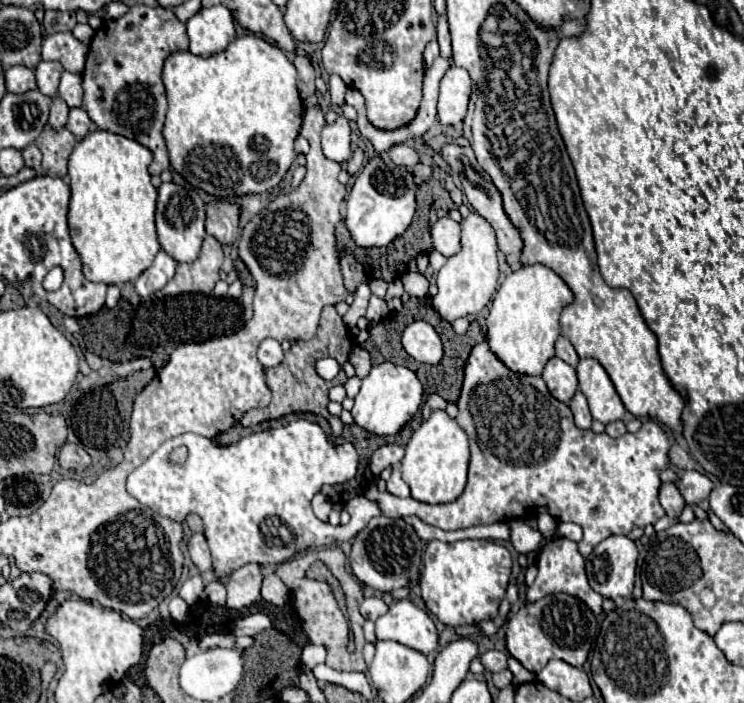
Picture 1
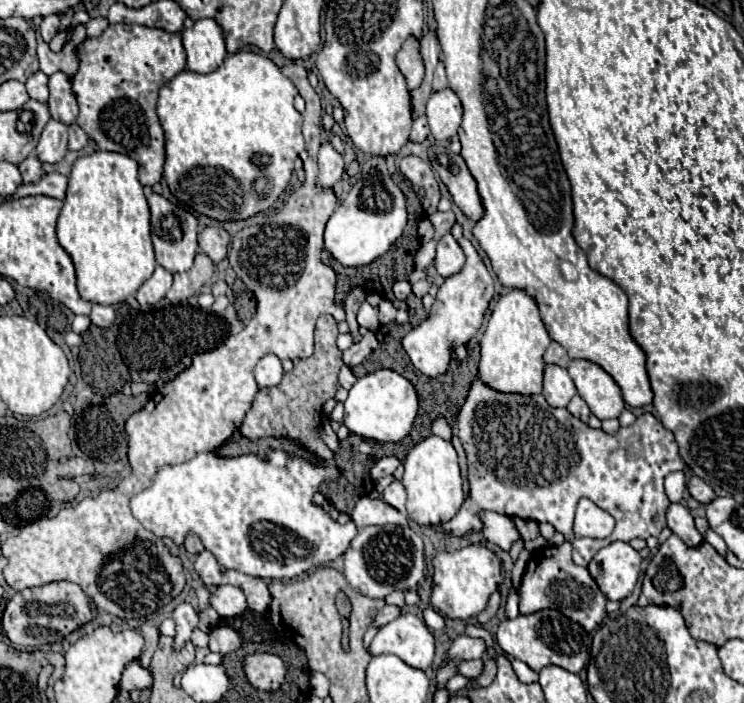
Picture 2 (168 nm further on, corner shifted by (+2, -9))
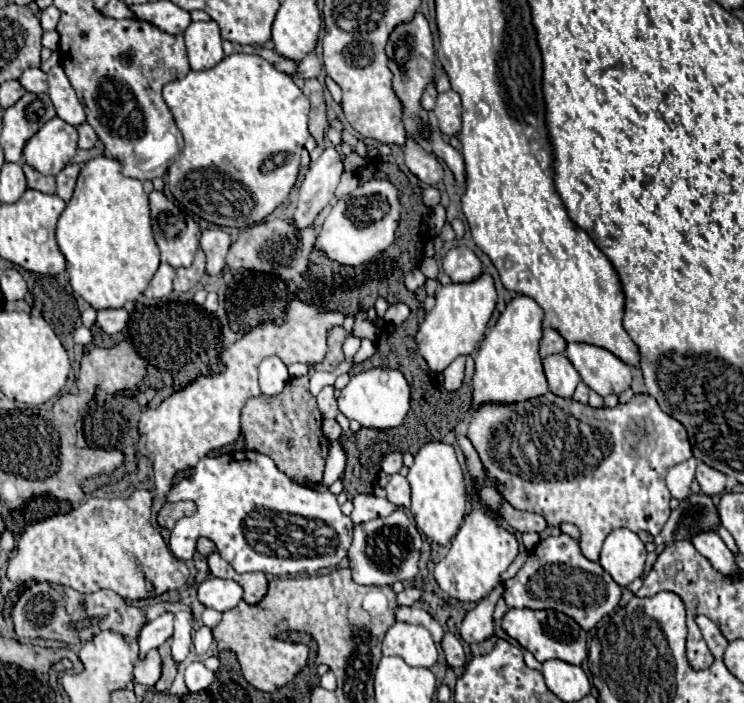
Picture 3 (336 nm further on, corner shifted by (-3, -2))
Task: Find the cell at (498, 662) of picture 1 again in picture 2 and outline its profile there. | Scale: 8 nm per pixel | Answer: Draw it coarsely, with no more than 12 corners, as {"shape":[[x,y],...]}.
{"shape":[[483,659],[463,661],[459,673],[477,679],[483,673]]}

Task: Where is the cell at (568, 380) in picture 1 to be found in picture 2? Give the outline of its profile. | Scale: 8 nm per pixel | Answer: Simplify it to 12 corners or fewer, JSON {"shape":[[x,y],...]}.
{"shape":[[545,367],[543,397],[551,407],[567,407],[577,393],[567,369]]}

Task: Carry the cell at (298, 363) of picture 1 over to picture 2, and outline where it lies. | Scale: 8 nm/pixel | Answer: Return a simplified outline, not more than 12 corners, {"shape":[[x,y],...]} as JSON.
{"shape":[[321,315],[315,353],[259,389],[239,431],[291,437],[333,463],[319,435],[343,367],[337,321]]}

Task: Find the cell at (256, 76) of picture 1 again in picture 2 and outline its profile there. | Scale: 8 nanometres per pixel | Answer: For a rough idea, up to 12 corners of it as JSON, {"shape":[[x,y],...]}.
{"shape":[[261,53],[159,89],[163,177],[193,211],[269,209],[305,149]]}

